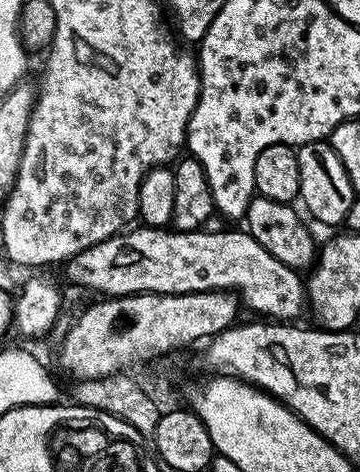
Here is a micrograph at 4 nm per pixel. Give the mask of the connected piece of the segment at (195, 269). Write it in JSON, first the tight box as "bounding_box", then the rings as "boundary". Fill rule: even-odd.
{"bounding_box":[63,229,307,320],"boundary":[[[126,229],[70,258],[63,266],[66,276],[77,286],[98,290],[101,296],[227,290],[236,294],[244,305],[246,302],[257,313],[254,315],[269,320],[297,320],[301,313],[306,313],[307,286],[302,275],[275,260],[244,229],[133,229]]]}

